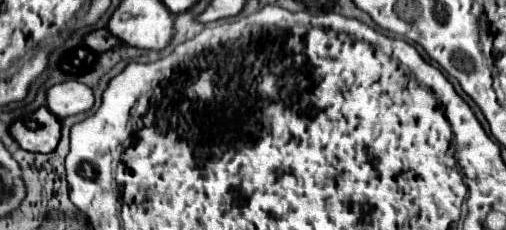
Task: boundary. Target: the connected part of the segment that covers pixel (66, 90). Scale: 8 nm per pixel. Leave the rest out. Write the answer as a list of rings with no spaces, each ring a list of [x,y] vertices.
[[[80,81],[58,83],[46,95],[46,107],[58,119],[66,119],[70,115],[90,111],[92,105],[94,105],[94,91],[92,91],[92,87],[88,87]]]

